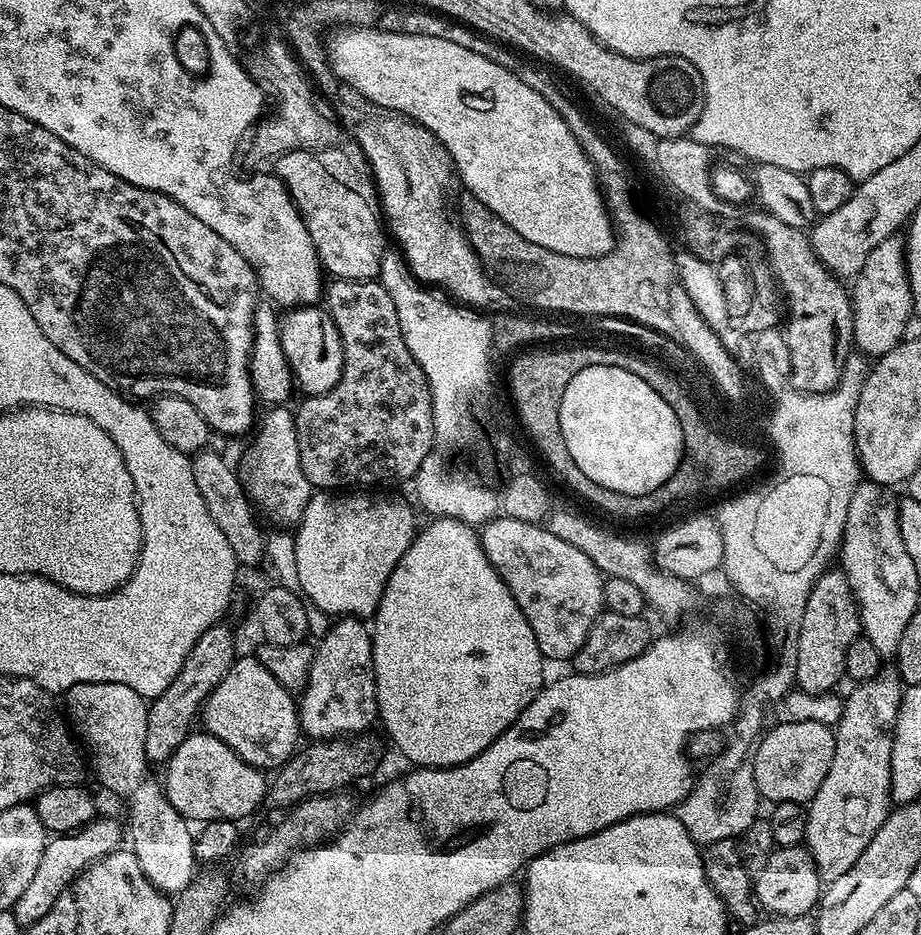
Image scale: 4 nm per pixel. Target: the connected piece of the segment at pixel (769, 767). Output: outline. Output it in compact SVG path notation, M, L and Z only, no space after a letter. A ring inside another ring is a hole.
M786 722L769 727L760 737L760 742L756 745L750 760L750 771L754 774L754 782L758 786L761 797L772 804L794 802L807 805L818 790L818 786L822 786L822 778L826 778L826 770L830 770L835 745L833 729L822 722Z

